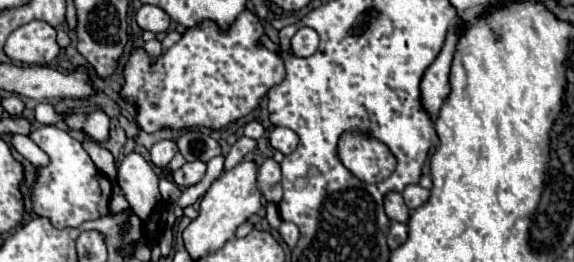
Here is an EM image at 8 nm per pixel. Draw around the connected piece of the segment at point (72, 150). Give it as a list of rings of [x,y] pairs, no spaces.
[[[39,126],[29,138],[49,156],[47,166],[37,166],[37,180],[31,186],[33,212],[37,216],[47,216],[55,228],[79,226],[85,220],[101,218],[107,212],[113,194],[111,182],[107,176],[95,174],[95,164],[83,150],[81,142],[57,126]]]

